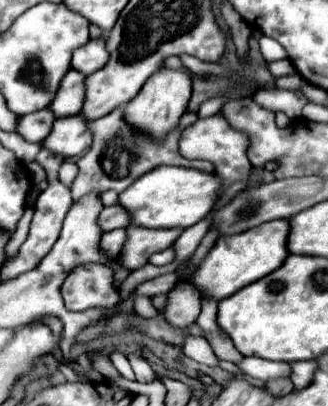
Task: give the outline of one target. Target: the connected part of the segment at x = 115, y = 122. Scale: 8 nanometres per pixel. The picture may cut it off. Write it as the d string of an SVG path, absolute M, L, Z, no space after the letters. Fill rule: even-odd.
M115 109L109 115L91 121L89 123L89 131L93 135L93 143L91 147L85 151L85 155L77 161L79 167L79 175L75 177L73 185L71 185L71 193L73 199L83 197L87 191L107 191L113 189L117 193L121 193L127 185L131 185L137 177L141 177L143 173L161 167L161 165L175 165L175 167L189 167L189 169L199 169L199 171L207 171L213 173L211 163L207 161L189 161L183 159L177 151L177 141L179 141L179 133L189 127L195 121L197 113L195 111L185 111L179 119L179 125L169 131L161 141L149 137L147 133L137 131L135 127L131 127L125 119L123 119L123 109Z

